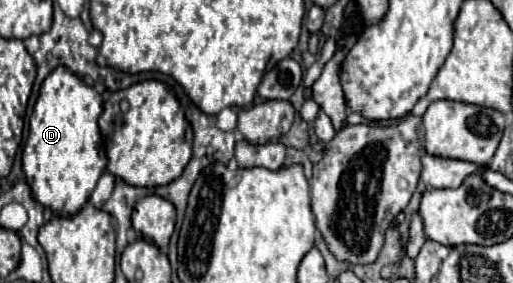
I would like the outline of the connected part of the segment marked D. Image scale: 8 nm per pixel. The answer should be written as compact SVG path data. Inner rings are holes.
M57 66L41 84L39 98L29 118L29 136L23 148L23 170L35 200L59 216L77 214L89 200L99 176L105 172L107 158L99 134L99 114L103 112L101 94L83 78Z

